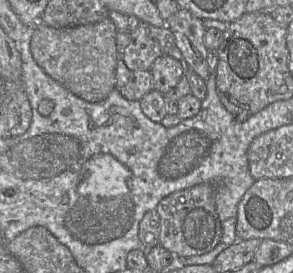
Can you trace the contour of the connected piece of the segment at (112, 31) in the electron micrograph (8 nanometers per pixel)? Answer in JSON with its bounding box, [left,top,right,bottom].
[30,18,122,102]

